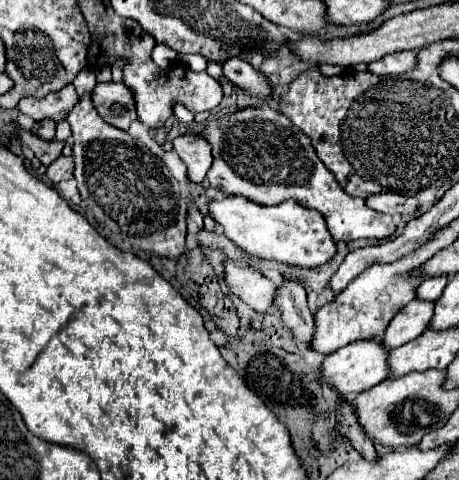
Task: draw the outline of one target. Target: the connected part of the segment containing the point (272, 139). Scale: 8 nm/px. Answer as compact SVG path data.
M268 104L256 106L256 108L236 110L232 114L218 118L218 120L212 120L202 134L212 144L212 154L214 154L214 164L206 176L212 188L222 190L224 194L244 196L244 198L248 198L260 206L274 206L274 204L280 204L284 200L296 200L298 204L302 204L306 208L318 210L326 218L328 230L334 236L338 236L334 240L390 238L394 234L396 224L394 224L392 216L374 212L372 208L366 208L362 198L354 198L354 196L346 194L342 190L342 186L334 180L334 174L330 174L326 170L326 166L318 160L318 156L310 144L310 138L302 136L302 132L298 128L294 128L294 124L290 124L290 120L284 114L274 112Z

